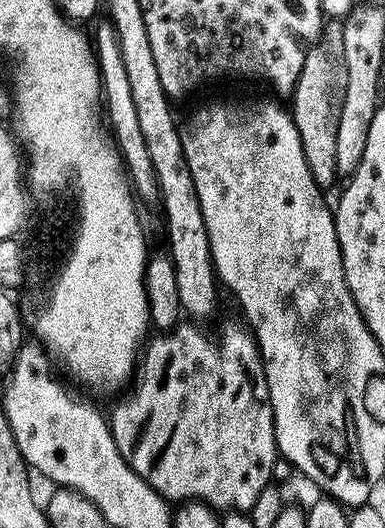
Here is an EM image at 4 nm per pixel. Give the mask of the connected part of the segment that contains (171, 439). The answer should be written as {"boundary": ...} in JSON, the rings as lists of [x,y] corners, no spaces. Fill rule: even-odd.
{"boundary":[[[240,321],[238,322],[227,323],[222,328],[217,342],[212,342],[197,327],[200,326],[197,324],[189,324],[193,326],[178,324],[171,330],[154,333],[154,338],[151,339],[152,337],[150,337],[140,351],[139,361],[131,379],[131,385],[128,387],[128,390],[130,389],[129,394],[123,395],[114,404],[113,415],[111,413],[108,415],[107,421],[109,429],[113,432],[115,444],[121,455],[129,461],[129,467],[167,500],[174,500],[173,498],[200,500],[217,512],[249,512],[255,504],[255,500],[259,500],[259,492],[263,492],[263,488],[274,481],[273,469],[276,468],[277,462],[279,463],[279,455],[277,453],[277,441],[275,440],[275,420],[273,419],[269,385],[265,379],[265,363],[261,361],[261,351],[257,349],[256,338]]]}

